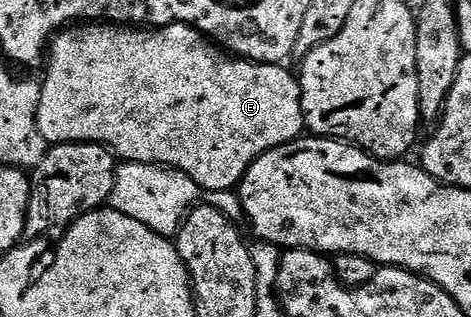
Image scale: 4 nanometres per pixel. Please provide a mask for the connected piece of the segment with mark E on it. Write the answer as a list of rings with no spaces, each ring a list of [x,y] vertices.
[[[82,23],[77,27],[67,27],[53,40],[46,81],[41,82],[42,98],[38,107],[38,130],[47,146],[55,145],[105,145],[115,158],[123,162],[135,161],[145,165],[161,165],[179,169],[187,173],[204,191],[222,193],[225,189],[241,186],[242,178],[250,170],[258,157],[263,157],[269,149],[278,149],[297,141],[303,136],[302,87],[297,76],[285,68],[285,64],[264,65],[227,55],[217,44],[211,43],[190,25],[163,25],[154,27],[123,27],[109,23]]]

